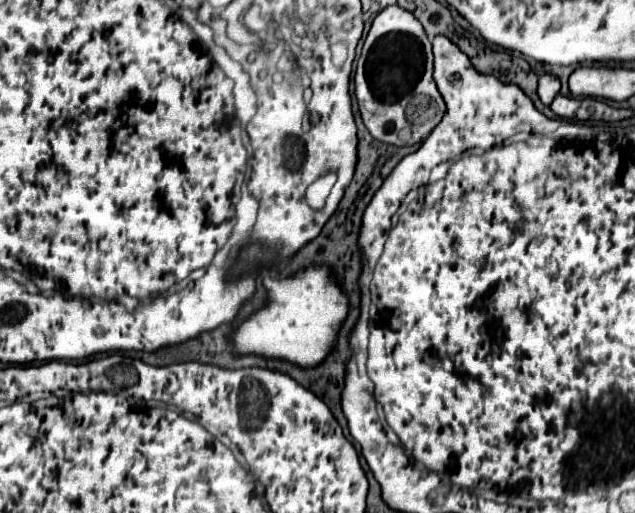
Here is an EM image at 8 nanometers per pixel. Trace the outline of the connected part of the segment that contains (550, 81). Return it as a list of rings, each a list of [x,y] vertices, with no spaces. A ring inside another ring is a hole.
[[[542,75],[538,81],[538,97],[544,105],[550,105],[552,99],[558,95],[560,91],[560,81],[556,75]]]

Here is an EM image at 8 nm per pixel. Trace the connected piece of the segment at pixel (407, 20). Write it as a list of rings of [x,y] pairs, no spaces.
[[[398,5],[380,11],[372,21],[356,65],[356,99],[362,121],[374,139],[392,145],[420,143],[444,117],[446,103],[432,79],[430,41],[416,17]]]

